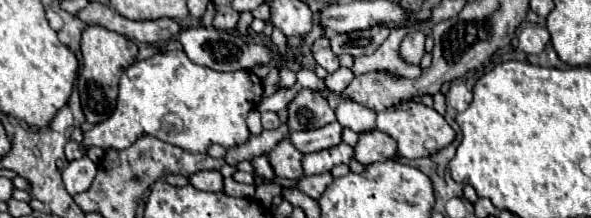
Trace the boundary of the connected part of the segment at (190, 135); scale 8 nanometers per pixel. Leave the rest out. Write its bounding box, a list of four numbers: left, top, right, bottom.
[80,50,262,152]

